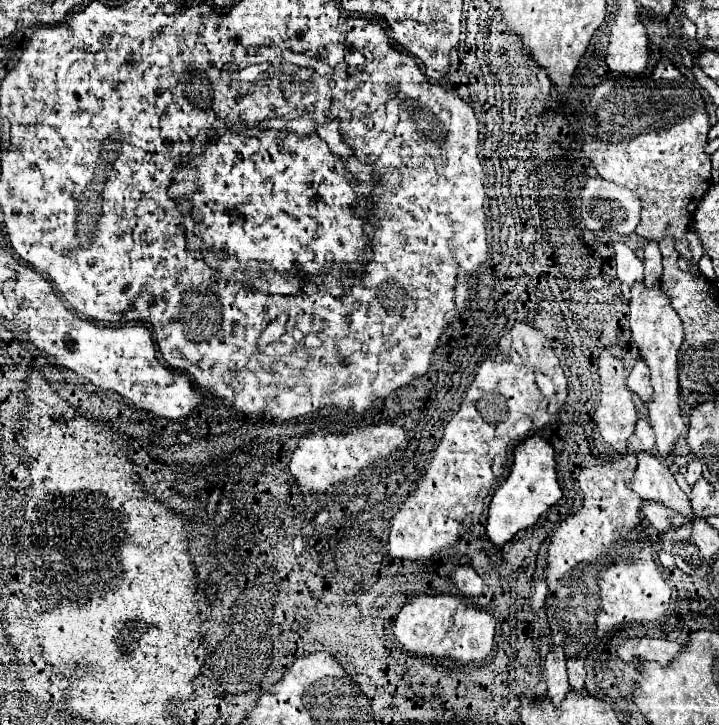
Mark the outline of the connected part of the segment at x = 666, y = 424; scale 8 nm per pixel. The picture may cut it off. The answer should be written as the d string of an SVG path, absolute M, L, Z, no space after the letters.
M636 283L632 287L630 299L630 331L632 339L640 349L640 355L646 359L650 367L650 381L652 381L652 399L646 405L648 421L656 431L656 451L658 459L666 461L674 449L674 443L680 435L688 431L688 425L682 417L680 407L680 385L678 385L678 349L684 341L682 319L670 305L670 299L660 291L660 287L648 289L644 283Z

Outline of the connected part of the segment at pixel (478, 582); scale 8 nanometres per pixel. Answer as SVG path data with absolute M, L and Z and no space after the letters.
M460 565L456 569L456 587L468 597L480 597L484 583L482 577L476 575L476 571L470 565Z

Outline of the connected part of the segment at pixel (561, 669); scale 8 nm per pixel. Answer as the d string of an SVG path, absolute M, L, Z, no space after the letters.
M554 649L546 657L546 697L558 707L568 691L568 675L566 675L566 657L562 649Z

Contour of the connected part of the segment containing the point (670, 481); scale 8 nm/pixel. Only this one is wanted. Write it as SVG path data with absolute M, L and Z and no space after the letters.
M640 451L638 469L630 481L630 487L644 499L666 505L668 509L694 519L694 511L686 493L678 487L676 479L668 471L666 463L660 463L656 457Z

